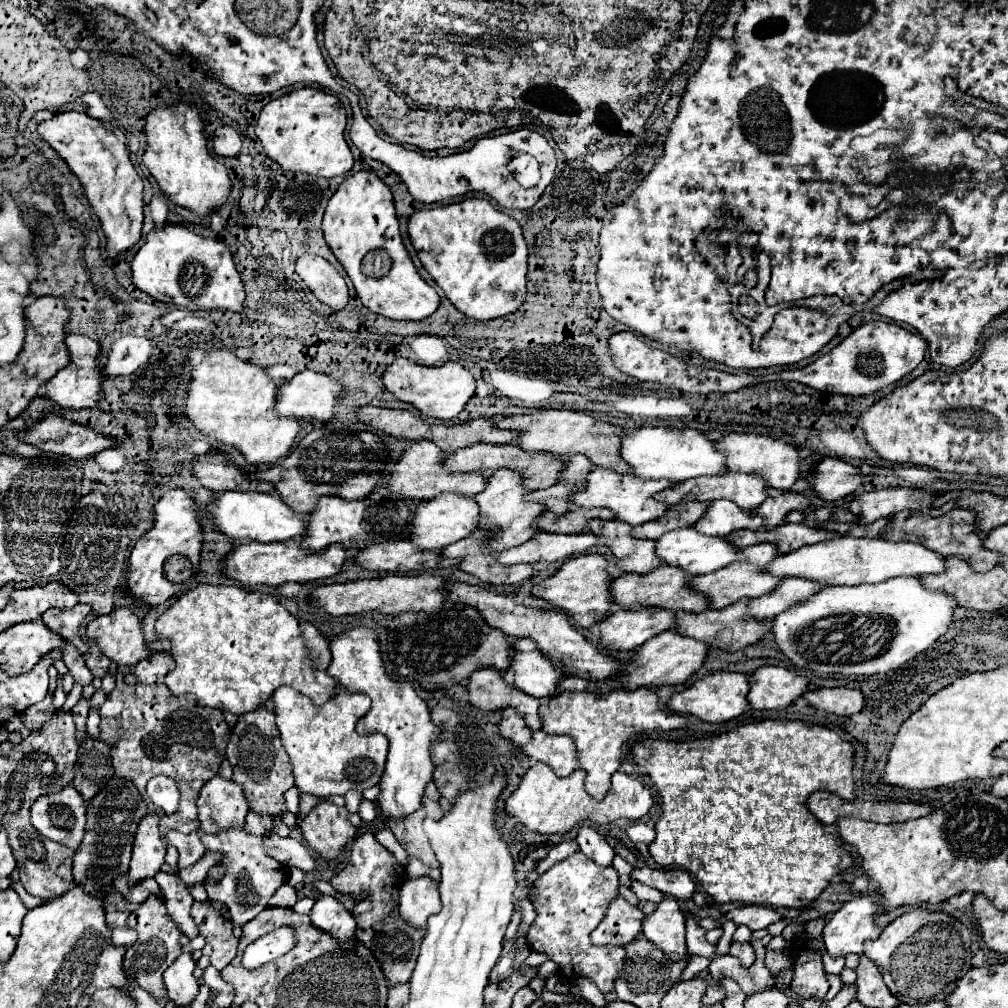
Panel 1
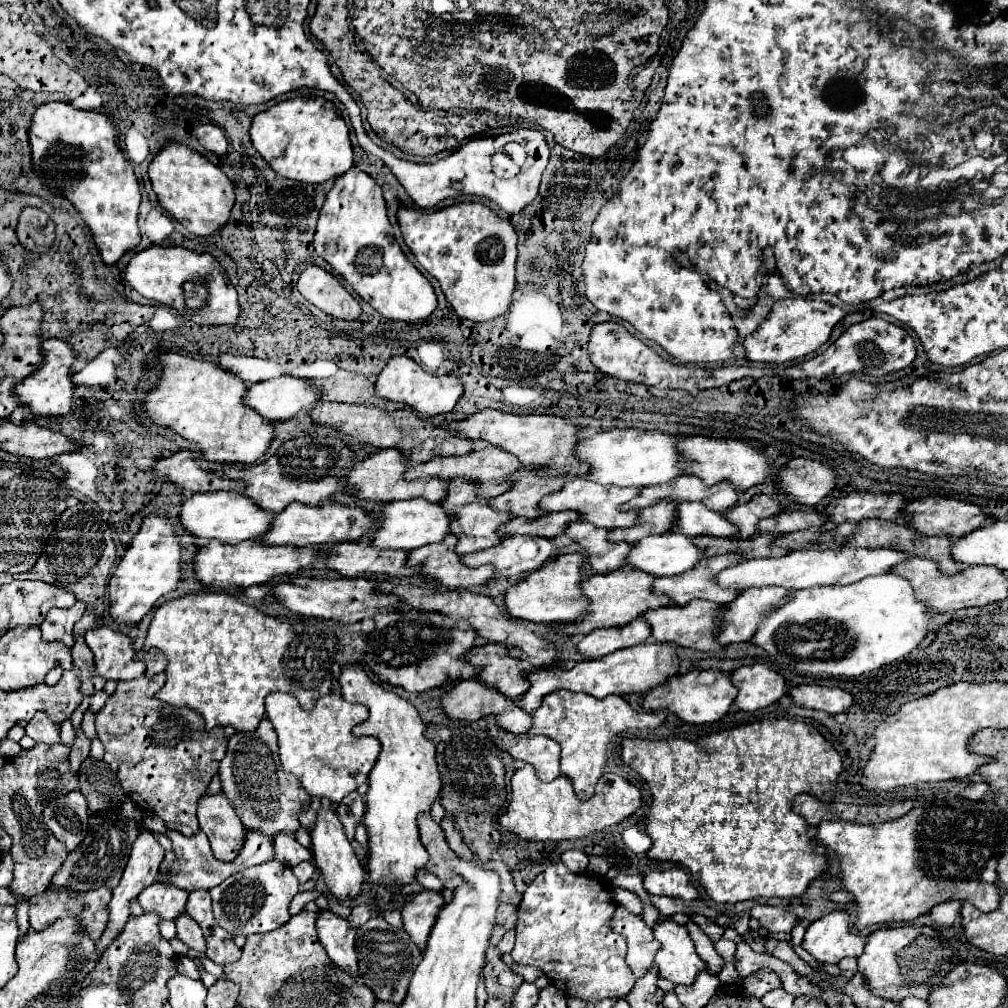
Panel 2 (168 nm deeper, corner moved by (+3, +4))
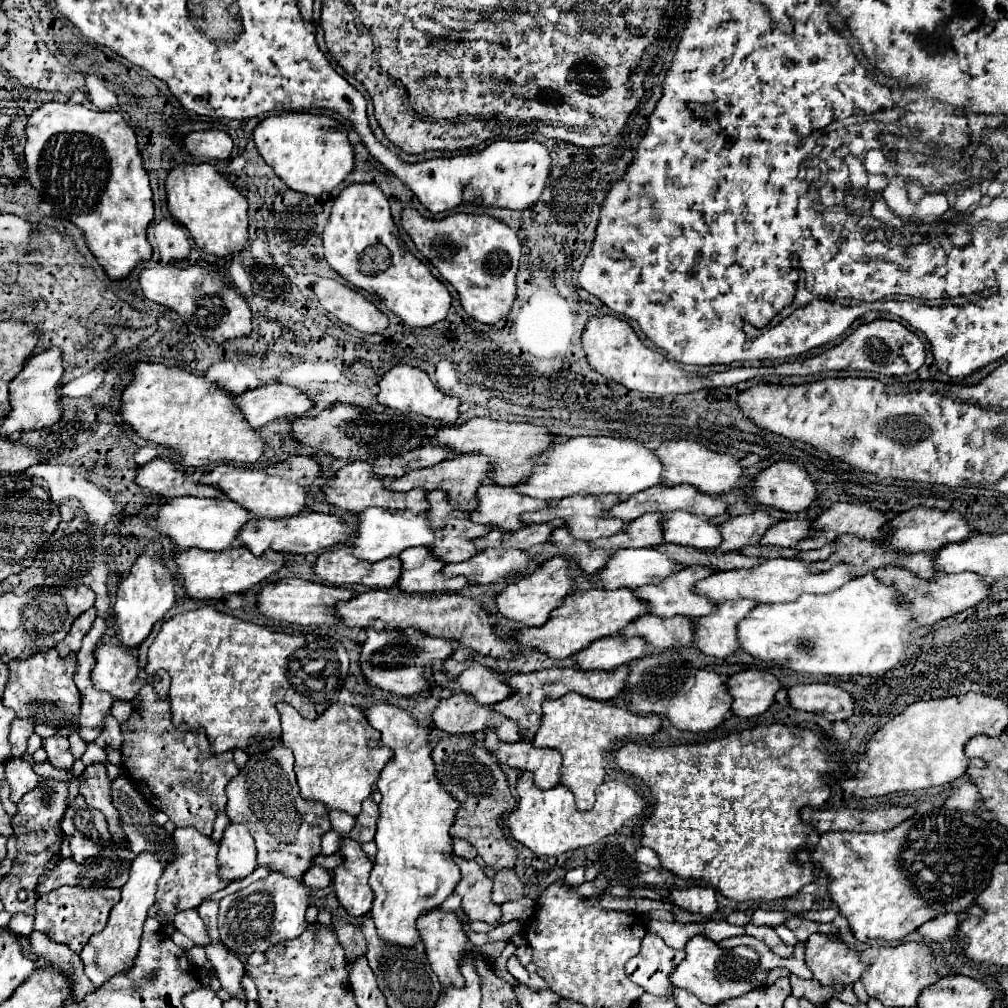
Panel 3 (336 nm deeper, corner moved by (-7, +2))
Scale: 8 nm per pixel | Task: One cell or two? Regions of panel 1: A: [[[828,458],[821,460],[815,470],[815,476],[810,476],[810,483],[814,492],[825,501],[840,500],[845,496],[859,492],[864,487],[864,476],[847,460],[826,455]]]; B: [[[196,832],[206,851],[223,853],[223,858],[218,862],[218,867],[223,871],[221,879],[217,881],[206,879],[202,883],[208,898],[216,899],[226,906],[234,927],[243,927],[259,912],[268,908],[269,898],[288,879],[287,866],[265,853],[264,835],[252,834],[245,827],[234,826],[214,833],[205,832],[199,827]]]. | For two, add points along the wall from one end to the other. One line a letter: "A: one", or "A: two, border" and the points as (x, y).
A: one
B: one

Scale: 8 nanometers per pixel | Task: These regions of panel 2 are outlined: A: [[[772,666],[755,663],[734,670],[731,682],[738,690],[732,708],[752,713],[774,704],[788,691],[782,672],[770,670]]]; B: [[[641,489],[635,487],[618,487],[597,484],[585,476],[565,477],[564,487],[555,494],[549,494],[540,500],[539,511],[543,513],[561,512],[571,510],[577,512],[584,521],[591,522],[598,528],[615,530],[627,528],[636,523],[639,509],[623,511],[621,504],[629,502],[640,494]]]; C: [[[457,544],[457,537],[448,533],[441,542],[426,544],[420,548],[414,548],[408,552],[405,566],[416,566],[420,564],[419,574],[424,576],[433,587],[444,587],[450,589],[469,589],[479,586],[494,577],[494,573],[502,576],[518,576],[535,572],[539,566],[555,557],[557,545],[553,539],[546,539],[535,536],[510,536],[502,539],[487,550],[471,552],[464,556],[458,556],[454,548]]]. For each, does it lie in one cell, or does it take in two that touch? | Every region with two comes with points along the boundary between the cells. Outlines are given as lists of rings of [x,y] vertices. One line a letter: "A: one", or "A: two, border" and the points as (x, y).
A: one
B: one
C: two, border (460, 557), (459, 559), (463, 563), (471, 567), (487, 563), (494, 572)

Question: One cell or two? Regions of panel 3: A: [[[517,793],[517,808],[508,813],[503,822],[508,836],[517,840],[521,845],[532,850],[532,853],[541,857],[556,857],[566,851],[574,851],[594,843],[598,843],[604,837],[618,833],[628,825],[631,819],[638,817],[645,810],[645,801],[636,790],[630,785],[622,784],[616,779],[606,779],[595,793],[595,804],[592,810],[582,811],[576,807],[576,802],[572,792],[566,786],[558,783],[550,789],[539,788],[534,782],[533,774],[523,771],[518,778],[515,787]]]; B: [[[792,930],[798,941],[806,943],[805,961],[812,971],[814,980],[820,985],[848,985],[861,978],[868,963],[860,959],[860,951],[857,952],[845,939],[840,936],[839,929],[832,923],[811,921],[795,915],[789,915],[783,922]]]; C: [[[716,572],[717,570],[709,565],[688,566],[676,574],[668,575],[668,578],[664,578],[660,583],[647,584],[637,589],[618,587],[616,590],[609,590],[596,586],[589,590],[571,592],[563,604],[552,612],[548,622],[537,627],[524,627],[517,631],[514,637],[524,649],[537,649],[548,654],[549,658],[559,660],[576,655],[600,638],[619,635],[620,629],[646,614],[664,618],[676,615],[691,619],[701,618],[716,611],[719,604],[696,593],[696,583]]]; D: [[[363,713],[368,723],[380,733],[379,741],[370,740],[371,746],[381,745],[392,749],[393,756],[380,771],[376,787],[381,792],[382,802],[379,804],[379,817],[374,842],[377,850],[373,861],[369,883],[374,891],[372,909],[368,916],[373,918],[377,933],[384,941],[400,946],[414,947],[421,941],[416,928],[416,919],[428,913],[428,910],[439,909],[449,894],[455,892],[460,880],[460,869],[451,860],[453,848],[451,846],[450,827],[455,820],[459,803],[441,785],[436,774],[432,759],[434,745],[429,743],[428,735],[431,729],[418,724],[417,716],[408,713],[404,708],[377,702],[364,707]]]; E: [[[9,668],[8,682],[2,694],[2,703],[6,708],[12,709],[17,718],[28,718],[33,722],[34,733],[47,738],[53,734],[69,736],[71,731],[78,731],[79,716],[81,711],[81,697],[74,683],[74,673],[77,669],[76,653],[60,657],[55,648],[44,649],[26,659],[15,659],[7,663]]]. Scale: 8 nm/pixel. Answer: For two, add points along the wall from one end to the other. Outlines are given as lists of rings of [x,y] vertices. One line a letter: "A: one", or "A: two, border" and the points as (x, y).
A: one
B: two, border (839, 936), (814, 932), (806, 942)
C: two, border (635, 589), (635, 595), (645, 603), (649, 613)
D: one
E: one

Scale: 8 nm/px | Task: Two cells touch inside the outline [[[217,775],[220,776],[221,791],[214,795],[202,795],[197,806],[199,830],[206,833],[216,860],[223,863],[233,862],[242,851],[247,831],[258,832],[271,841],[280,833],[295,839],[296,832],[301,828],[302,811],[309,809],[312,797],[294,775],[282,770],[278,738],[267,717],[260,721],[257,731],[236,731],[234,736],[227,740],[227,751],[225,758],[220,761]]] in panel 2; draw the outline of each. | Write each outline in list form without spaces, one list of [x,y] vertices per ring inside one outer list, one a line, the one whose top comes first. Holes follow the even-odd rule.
[[[267,717],[260,721],[257,731],[236,731],[234,736],[227,740],[227,751],[225,758],[220,761],[217,775],[220,776],[222,793],[226,795],[246,831],[258,832],[271,841],[280,833],[295,839],[296,832],[301,828],[302,811],[309,809],[312,797],[294,775],[282,770],[278,738]]]
[[[222,791],[202,795],[197,806],[197,818],[202,832],[211,845],[216,860],[230,863],[242,851],[247,831]]]

